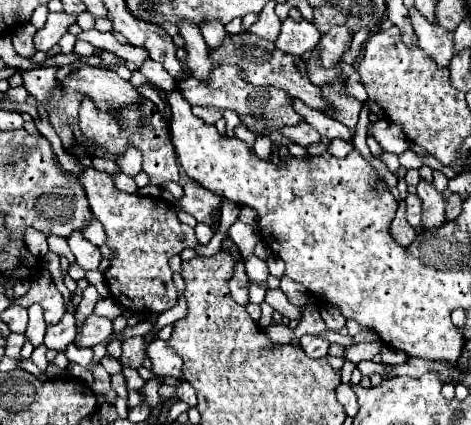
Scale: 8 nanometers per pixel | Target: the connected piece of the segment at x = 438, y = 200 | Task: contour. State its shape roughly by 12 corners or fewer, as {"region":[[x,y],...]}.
{"region":[[431,182],[417,186],[423,222],[417,232],[441,226],[443,194]]}

